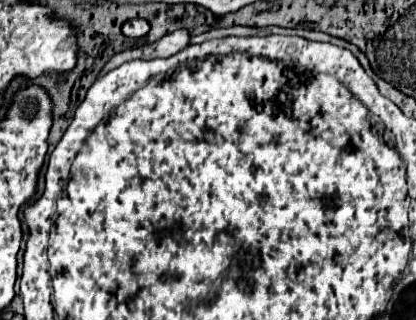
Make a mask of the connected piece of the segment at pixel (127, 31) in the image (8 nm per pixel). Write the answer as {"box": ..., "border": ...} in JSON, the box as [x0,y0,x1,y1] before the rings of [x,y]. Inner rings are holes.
{"box":[123,19,149,39],"border":[[[131,19],[129,23],[123,25],[123,35],[125,37],[131,37],[131,39],[139,39],[139,37],[145,37],[149,33],[149,23],[145,19]]]}

